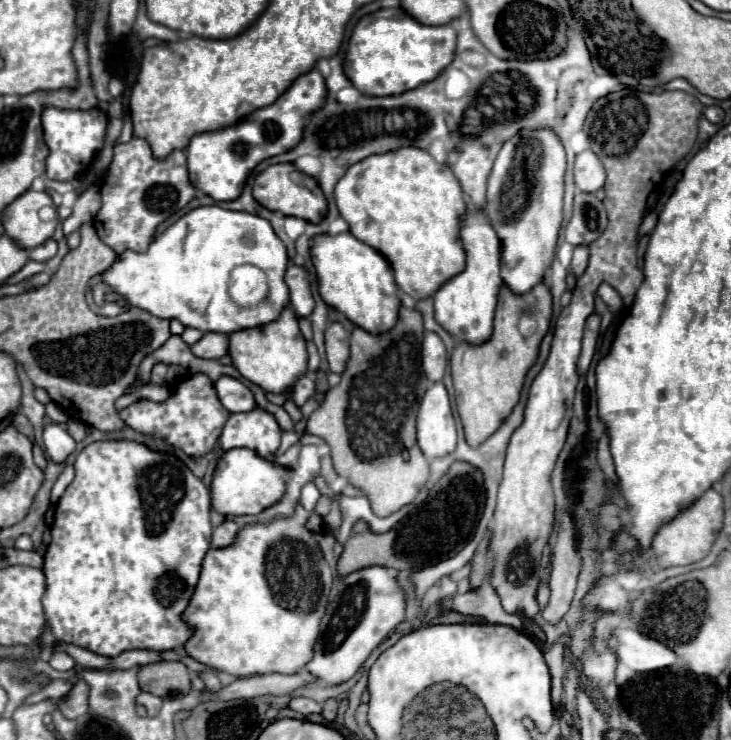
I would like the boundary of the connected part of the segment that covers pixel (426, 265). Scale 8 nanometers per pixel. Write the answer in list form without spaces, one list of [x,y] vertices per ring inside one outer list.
[[[404,147],[404,149],[400,149],[400,151],[390,151],[388,155],[370,155],[368,159],[362,159],[360,163],[348,167],[344,179],[340,179],[340,183],[336,185],[334,195],[336,195],[336,205],[338,205],[340,215],[342,215],[342,217],[348,221],[348,225],[350,225],[350,233],[352,233],[358,241],[370,245],[372,249],[376,249],[378,253],[382,253],[382,255],[388,259],[388,263],[390,263],[392,269],[394,269],[394,277],[396,277],[398,287],[400,287],[406,295],[410,295],[414,301],[432,297],[448,279],[452,279],[452,277],[458,275],[460,271],[464,271],[464,267],[466,267],[466,253],[464,253],[462,239],[460,239],[460,219],[462,219],[462,215],[466,213],[468,203],[464,201],[462,185],[460,185],[460,181],[454,177],[454,173],[450,171],[450,167],[438,163],[428,151],[420,151],[418,147]]]

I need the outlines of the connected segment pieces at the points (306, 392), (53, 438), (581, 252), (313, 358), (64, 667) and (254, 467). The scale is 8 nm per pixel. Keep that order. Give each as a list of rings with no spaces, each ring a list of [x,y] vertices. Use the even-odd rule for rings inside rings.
[[[302,377],[302,379],[296,383],[296,387],[294,387],[292,401],[294,401],[298,407],[302,407],[304,401],[306,401],[308,397],[312,397],[312,393],[314,393],[314,381],[312,381],[310,377]]]
[[[58,423],[44,425],[42,441],[44,441],[44,451],[47,457],[55,463],[63,463],[68,455],[72,455],[74,443],[76,443],[68,435],[68,431],[64,427],[60,427]]]
[[[578,245],[574,249],[574,257],[572,257],[572,265],[570,265],[572,267],[572,273],[576,277],[580,277],[584,273],[586,265],[588,265],[588,245]]]
[[[312,341],[307,342],[307,352],[308,352],[308,371],[316,372],[320,367],[321,358],[319,356],[315,344]]]
[[[54,651],[52,657],[50,657],[50,665],[58,671],[70,671],[74,667],[74,659],[68,655],[68,653],[62,653],[62,651]]]
[[[246,447],[230,449],[222,455],[222,459],[218,461],[216,471],[214,471],[212,507],[226,517],[256,515],[282,499],[282,495],[286,491],[284,473],[286,473],[284,467],[280,467],[272,459],[260,457],[252,449],[246,449]]]

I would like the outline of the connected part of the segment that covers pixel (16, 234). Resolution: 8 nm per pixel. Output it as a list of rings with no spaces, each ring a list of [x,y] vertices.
[[[28,189],[4,211],[2,223],[20,247],[32,249],[54,235],[57,227],[57,208],[46,191]]]

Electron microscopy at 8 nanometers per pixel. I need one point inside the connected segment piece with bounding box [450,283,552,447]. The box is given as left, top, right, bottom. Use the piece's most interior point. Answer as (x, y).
(487, 380)

